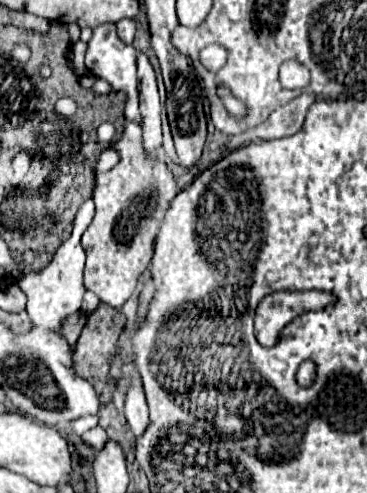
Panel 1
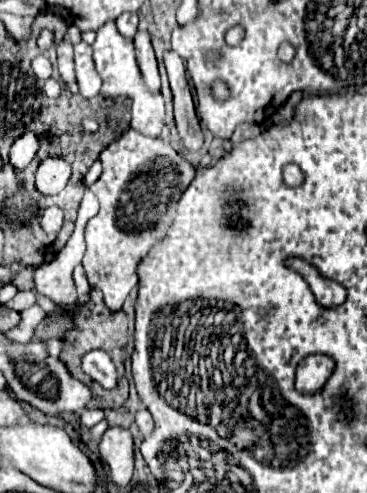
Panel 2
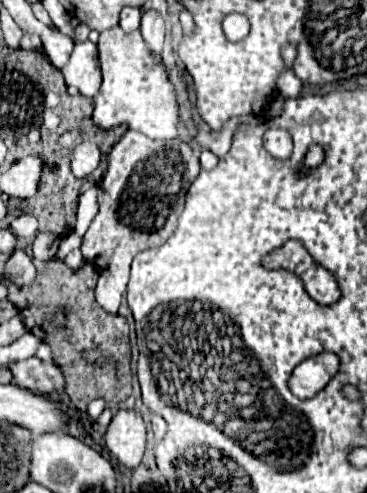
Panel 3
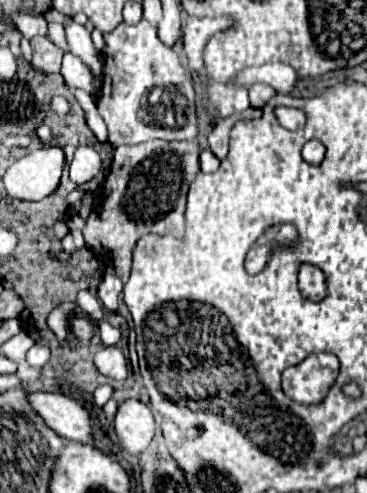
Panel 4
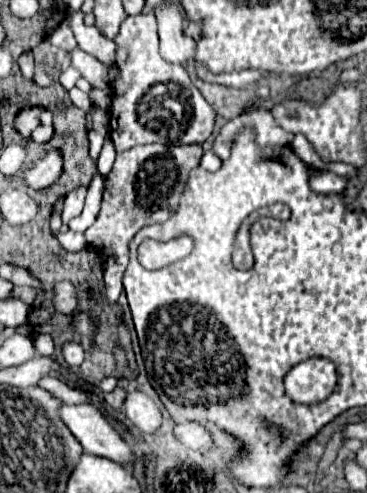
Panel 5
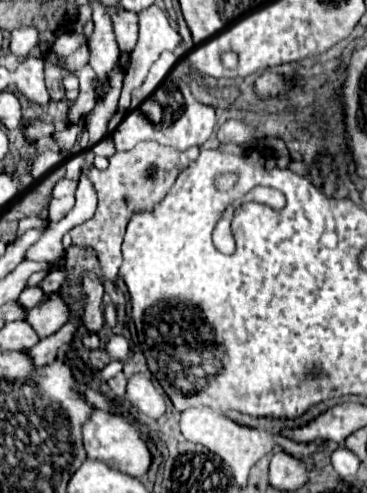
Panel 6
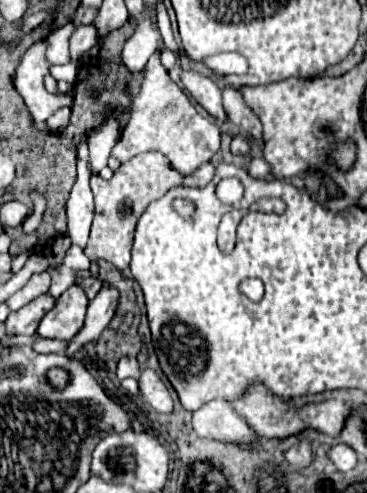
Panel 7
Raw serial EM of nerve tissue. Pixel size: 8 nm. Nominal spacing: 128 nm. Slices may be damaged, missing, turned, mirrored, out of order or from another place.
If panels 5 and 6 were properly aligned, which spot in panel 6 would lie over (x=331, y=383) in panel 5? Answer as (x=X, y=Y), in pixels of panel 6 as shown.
(x=328, y=380)

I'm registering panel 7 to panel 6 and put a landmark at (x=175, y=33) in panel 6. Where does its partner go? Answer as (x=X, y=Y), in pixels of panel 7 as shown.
(x=168, y=24)

